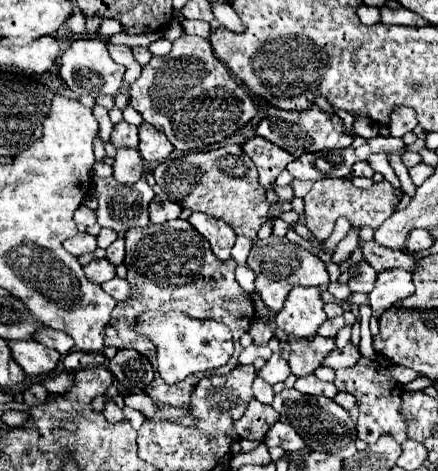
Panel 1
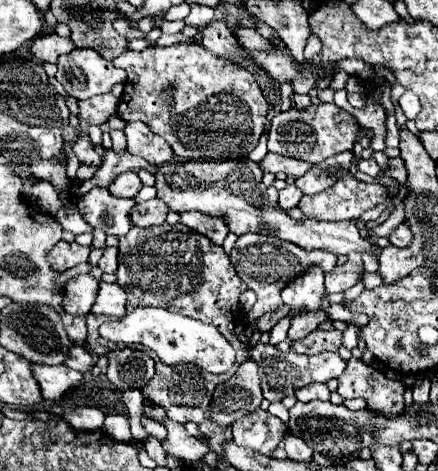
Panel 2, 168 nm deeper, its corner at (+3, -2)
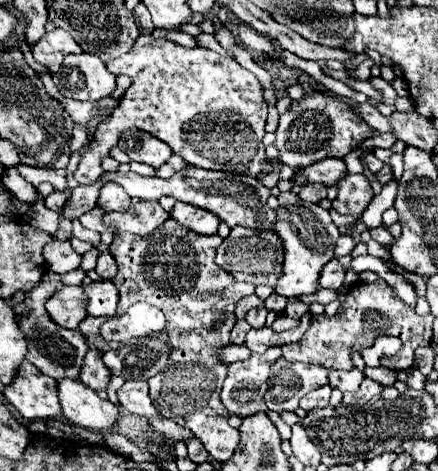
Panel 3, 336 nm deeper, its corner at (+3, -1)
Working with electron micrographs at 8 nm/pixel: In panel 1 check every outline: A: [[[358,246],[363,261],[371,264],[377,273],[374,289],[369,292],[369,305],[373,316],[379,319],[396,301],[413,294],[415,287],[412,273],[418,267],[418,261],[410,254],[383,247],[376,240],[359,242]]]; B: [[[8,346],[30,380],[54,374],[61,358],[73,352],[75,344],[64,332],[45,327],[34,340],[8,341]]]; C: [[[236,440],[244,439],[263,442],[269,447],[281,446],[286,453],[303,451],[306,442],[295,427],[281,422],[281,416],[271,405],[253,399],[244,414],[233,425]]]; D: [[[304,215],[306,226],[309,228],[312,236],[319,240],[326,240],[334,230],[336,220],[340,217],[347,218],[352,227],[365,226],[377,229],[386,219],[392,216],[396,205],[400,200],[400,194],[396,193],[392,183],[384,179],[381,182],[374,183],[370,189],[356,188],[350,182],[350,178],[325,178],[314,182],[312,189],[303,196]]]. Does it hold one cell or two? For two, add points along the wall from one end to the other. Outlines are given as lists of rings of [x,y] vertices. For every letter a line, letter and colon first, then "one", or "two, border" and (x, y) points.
A: two, border (377, 273), (384, 269), (401, 267), (411, 274)
B: two, border (35, 340), (55, 349), (61, 357)
C: two, border (280, 421), (277, 421), (268, 430), (264, 441)
D: one

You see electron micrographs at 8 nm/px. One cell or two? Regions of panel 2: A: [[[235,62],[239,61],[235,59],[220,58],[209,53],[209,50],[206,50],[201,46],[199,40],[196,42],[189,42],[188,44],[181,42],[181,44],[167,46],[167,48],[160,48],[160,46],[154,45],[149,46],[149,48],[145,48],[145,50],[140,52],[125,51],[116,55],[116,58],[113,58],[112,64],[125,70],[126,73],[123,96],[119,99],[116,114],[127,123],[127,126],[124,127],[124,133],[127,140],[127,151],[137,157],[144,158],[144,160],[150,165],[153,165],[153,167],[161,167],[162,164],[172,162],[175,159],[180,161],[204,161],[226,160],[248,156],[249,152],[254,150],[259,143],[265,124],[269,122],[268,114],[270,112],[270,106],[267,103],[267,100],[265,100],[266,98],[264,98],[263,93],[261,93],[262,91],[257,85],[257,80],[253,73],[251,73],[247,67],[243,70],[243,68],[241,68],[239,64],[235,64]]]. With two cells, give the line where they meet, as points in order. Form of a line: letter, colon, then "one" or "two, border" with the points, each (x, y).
A: two, border (126, 122), (129, 120), (142, 121), (154, 133), (163, 138), (172, 150), (175, 158)

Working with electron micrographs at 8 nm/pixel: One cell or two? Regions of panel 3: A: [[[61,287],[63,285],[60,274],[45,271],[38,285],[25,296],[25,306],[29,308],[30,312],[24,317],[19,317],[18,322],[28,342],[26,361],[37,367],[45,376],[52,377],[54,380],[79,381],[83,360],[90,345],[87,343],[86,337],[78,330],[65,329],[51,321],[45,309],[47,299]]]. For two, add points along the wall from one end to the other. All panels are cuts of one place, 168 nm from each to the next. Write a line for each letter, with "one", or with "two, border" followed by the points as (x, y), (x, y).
A: one

